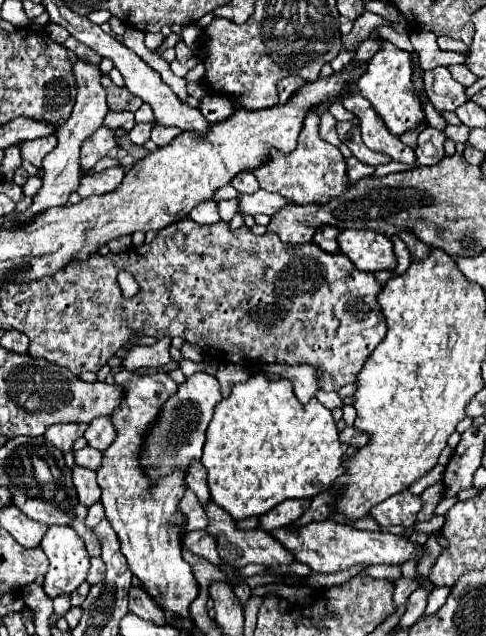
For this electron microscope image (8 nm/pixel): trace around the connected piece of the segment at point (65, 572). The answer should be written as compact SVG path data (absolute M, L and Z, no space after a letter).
M51 525L41 539L41 547L49 557L49 571L43 583L49 597L71 593L87 579L89 555L73 527Z

